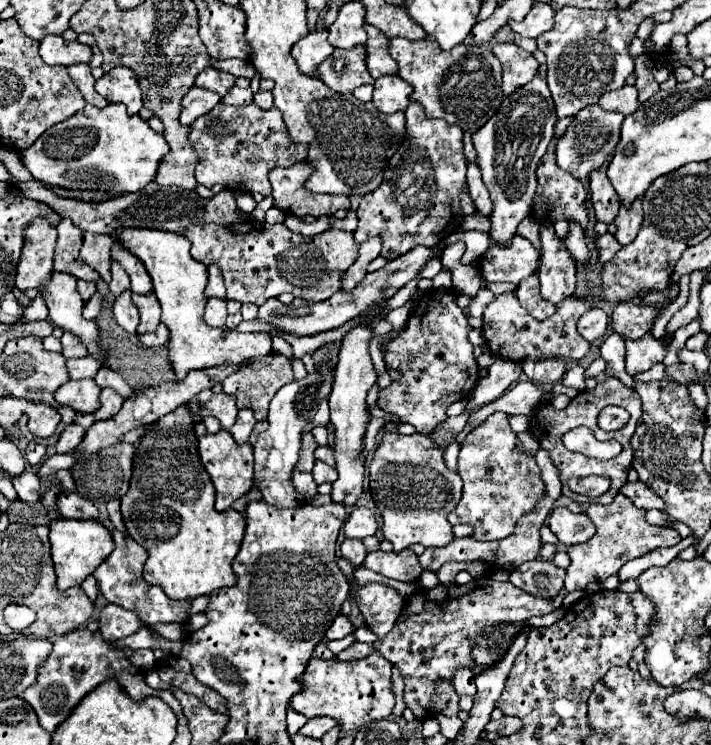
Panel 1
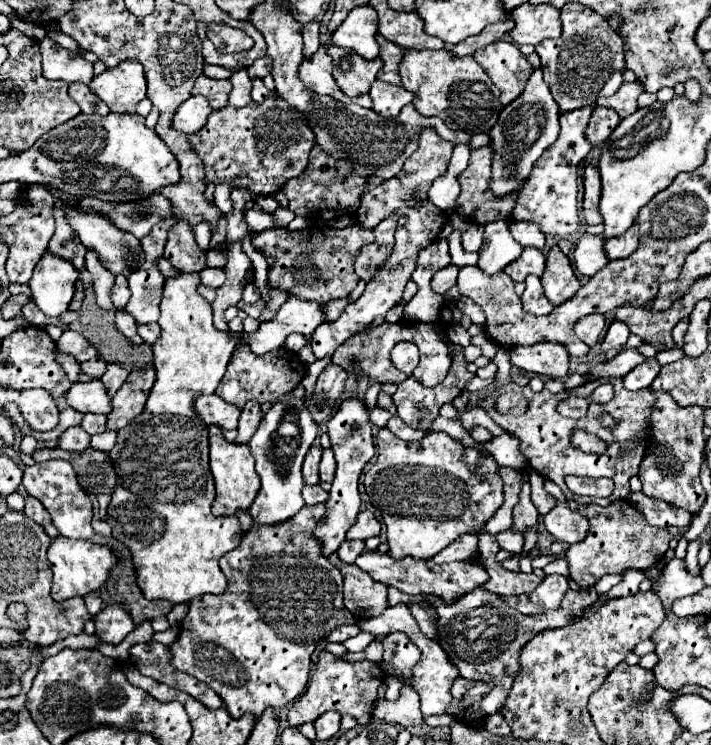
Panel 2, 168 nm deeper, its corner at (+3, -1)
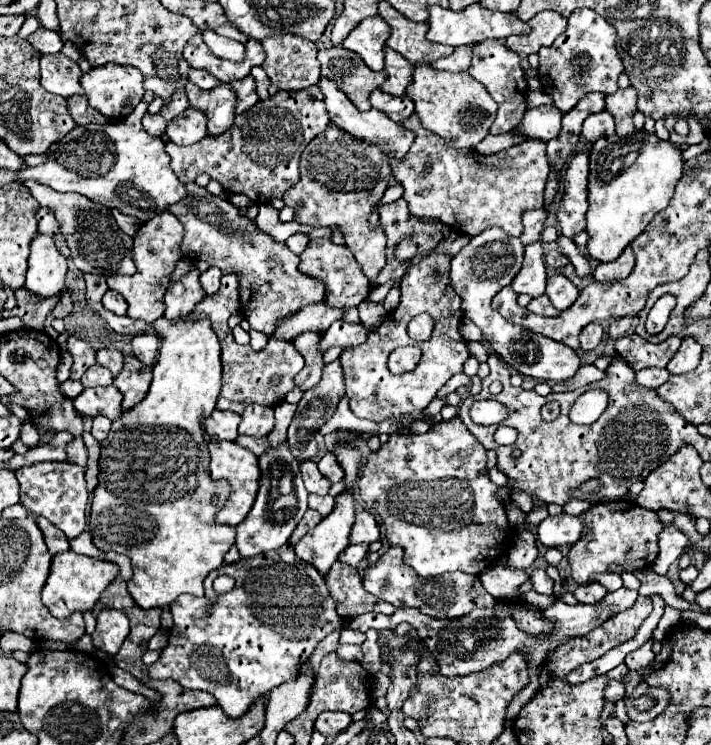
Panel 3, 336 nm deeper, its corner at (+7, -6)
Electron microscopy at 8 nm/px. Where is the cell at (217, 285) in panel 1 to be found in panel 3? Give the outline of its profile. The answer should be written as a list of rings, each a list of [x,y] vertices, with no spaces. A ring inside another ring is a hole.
[[[209,267],[207,271],[203,271],[203,273],[201,273],[199,281],[201,281],[201,285],[203,285],[203,291],[205,291],[207,295],[213,295],[213,293],[217,293],[221,275],[223,275],[223,273],[221,273],[221,269],[217,269],[217,267]]]

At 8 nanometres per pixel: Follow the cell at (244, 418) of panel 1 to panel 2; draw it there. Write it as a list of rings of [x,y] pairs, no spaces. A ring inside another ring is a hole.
[[[251,400],[249,404],[245,404],[241,418],[239,418],[239,428],[237,428],[237,432],[239,432],[237,442],[239,444],[247,444],[251,440],[251,436],[259,428],[261,418],[263,418],[263,412],[261,412],[261,404],[257,400]]]

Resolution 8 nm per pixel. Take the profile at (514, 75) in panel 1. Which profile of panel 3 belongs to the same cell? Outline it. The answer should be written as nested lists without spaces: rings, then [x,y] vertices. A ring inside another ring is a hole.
[[[481,41],[473,49],[473,63],[469,67],[469,75],[473,79],[477,79],[479,83],[483,83],[485,89],[491,93],[491,97],[499,105],[499,113],[497,113],[489,133],[499,135],[499,133],[507,133],[507,131],[515,129],[515,125],[521,121],[523,111],[527,107],[527,103],[525,103],[527,81],[525,81],[521,65],[519,65],[519,55],[513,53],[511,49],[507,49],[507,45],[503,41]]]

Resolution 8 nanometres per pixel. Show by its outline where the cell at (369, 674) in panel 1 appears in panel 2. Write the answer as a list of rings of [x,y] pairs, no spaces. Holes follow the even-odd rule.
[[[323,650],[319,654],[319,662],[315,664],[315,670],[313,670],[313,676],[309,680],[305,694],[297,702],[291,704],[287,712],[287,722],[289,726],[297,728],[305,722],[315,722],[327,710],[337,710],[337,712],[355,716],[359,724],[367,724],[371,720],[371,710],[377,700],[377,688],[381,682],[383,678],[381,678],[379,664],[373,664],[369,660],[347,662]]]

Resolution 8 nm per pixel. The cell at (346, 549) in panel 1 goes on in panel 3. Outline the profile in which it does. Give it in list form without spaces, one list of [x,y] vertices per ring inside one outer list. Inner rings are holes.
[[[367,543],[349,545],[349,547],[339,555],[339,561],[341,561],[341,563],[347,563],[347,565],[351,565],[351,567],[357,567],[357,565],[367,557],[367,551],[369,551],[369,545],[367,545]]]

